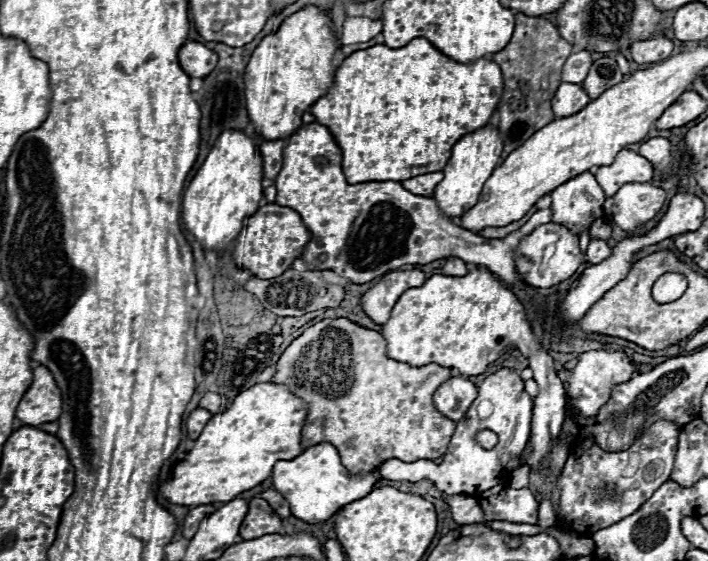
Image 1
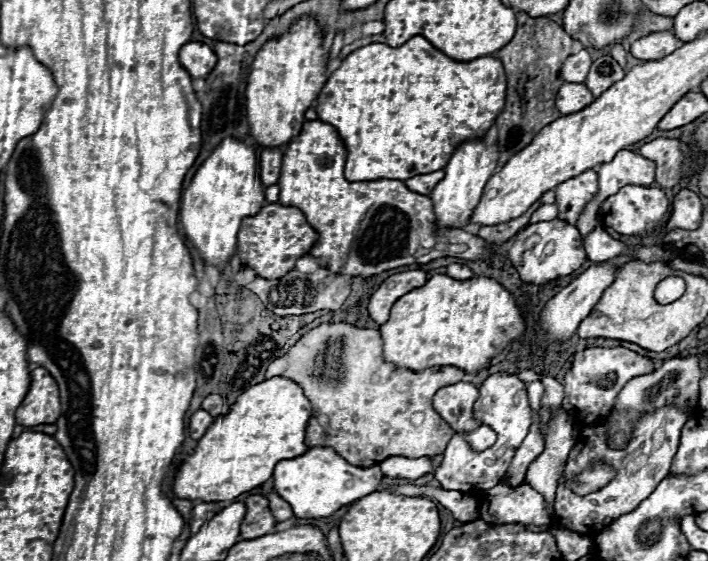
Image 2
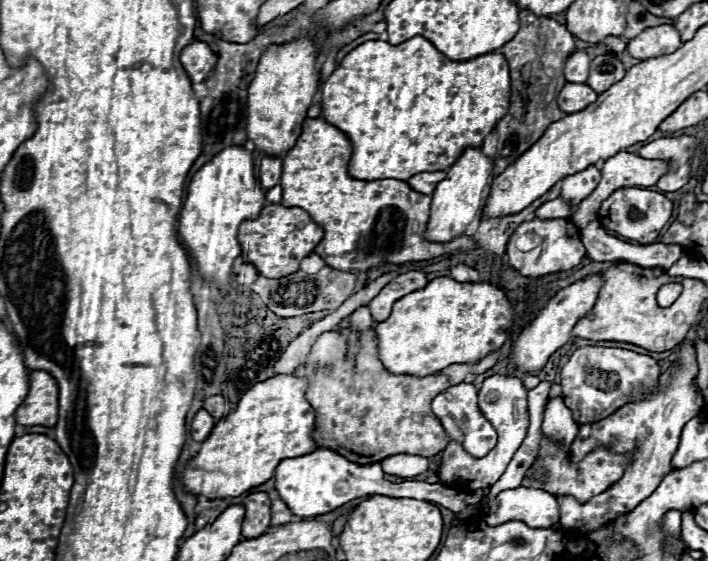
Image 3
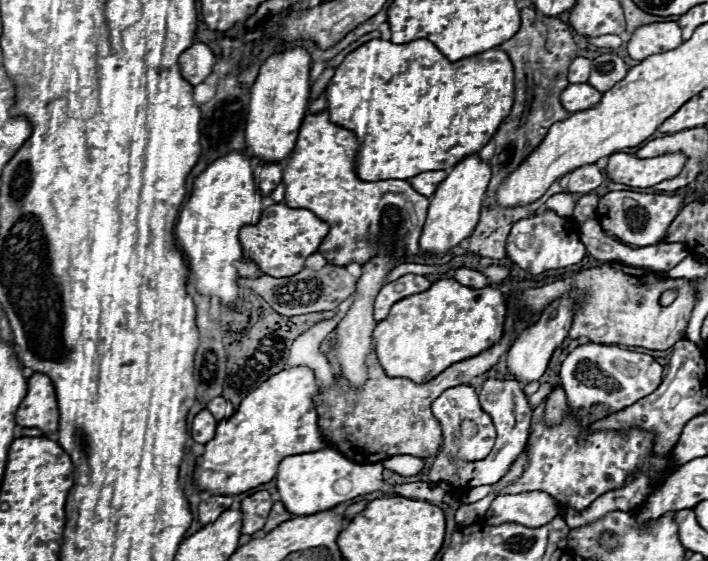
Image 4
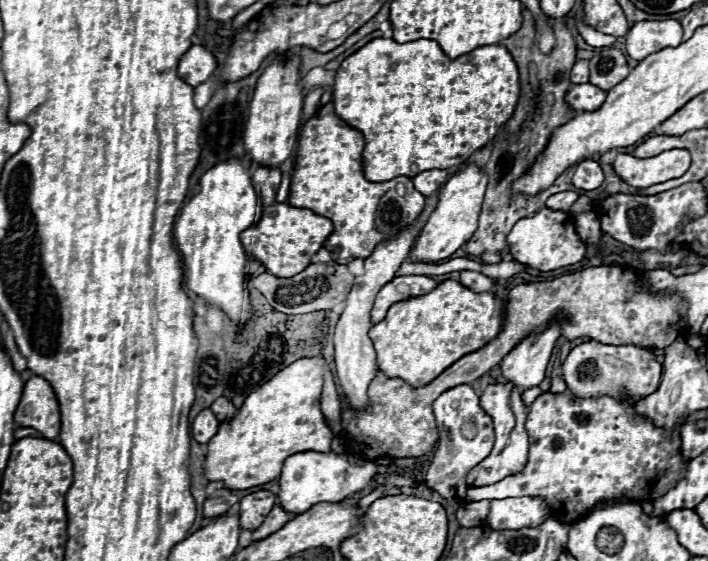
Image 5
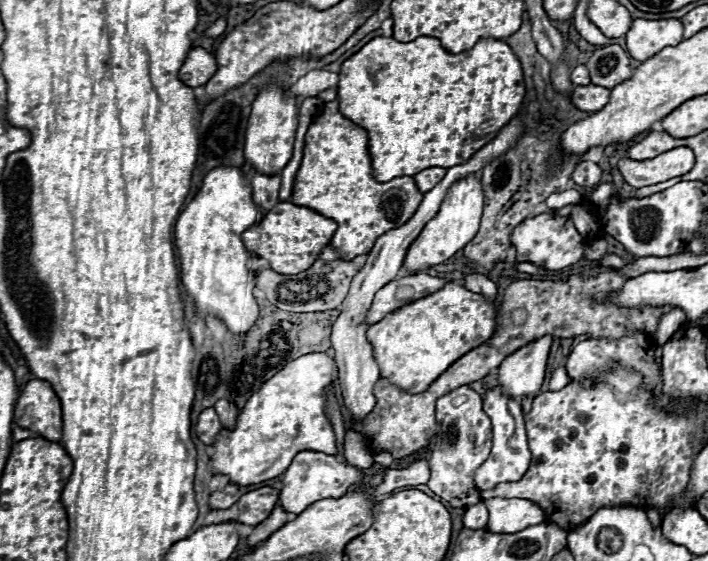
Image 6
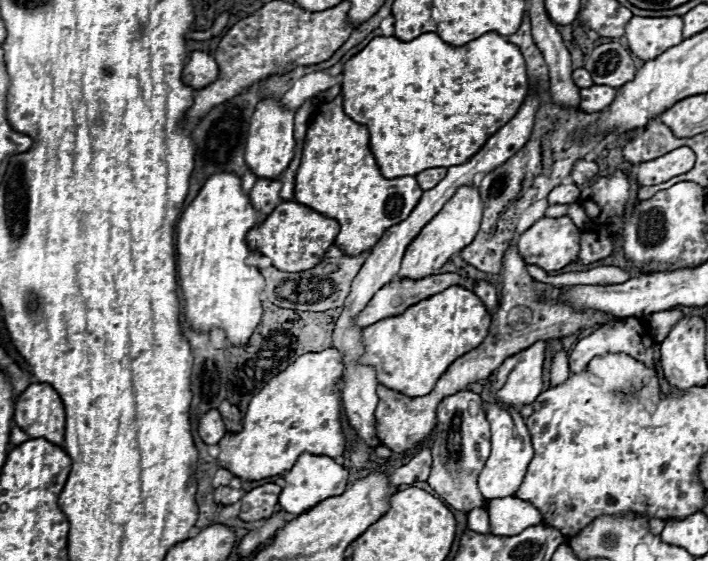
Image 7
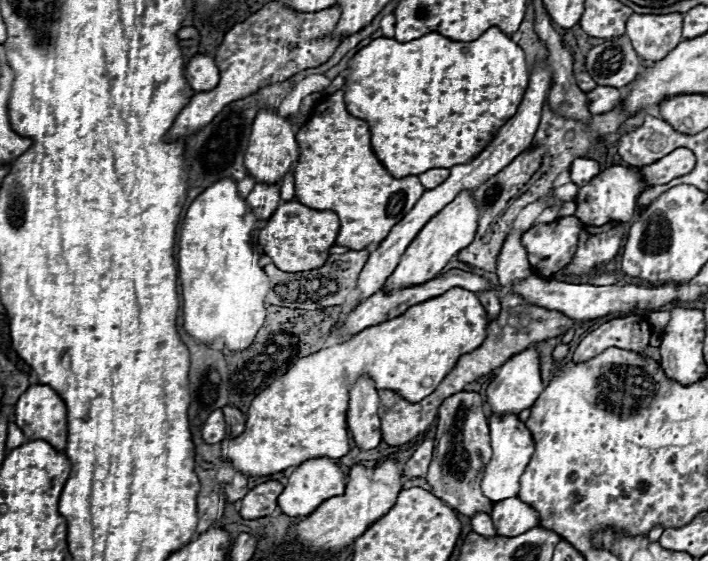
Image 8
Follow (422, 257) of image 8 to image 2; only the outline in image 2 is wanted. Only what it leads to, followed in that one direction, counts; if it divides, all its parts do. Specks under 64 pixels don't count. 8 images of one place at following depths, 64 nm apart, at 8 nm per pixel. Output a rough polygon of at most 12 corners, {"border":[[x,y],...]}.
{"border":[[470,140],[430,194],[438,228],[464,228],[498,146]]}

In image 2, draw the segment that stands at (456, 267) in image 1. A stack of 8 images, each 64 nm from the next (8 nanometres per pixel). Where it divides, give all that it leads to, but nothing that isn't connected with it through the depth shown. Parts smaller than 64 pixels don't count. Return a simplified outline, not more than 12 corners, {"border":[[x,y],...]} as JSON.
{"border":[[450,264],[448,276],[468,280],[474,274],[468,266]]}

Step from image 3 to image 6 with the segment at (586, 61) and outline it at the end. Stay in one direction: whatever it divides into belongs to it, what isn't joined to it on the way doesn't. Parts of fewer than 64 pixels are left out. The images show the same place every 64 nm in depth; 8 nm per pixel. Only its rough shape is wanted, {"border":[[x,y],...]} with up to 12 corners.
{"border":[[584,64],[572,70],[570,78],[576,86],[588,86],[590,76]]}

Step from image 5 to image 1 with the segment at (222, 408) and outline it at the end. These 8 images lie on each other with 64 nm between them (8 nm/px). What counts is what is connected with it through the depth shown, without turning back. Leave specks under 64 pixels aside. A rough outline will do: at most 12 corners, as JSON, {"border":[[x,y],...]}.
{"border":[[206,392],[200,408],[212,414],[222,412],[222,396]]}

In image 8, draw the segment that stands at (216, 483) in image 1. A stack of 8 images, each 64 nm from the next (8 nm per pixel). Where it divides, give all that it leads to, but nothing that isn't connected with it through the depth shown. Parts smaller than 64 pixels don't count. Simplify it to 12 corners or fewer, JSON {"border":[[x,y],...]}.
{"border":[[474,292],[414,304],[300,358],[222,458],[266,476],[348,454],[368,376],[430,396],[486,338]]}

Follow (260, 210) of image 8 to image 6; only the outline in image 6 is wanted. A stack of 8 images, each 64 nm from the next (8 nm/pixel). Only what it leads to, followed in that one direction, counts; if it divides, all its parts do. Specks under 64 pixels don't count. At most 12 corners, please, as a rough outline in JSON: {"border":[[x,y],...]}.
{"border":[[256,172],[253,199],[262,210],[274,208],[281,179]]}

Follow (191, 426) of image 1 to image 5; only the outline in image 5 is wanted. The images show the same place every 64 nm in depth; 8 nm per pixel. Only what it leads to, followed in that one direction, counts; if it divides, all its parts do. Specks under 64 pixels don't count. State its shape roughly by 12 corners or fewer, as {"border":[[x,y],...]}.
{"border":[[210,408],[202,410],[192,424],[192,436],[208,444],[218,432],[220,420]]}

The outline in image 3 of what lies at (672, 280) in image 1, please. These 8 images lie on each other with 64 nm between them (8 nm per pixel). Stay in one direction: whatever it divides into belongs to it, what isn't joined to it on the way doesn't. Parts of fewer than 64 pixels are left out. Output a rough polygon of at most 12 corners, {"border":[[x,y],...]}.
{"border":[[680,284],[662,286],[658,304],[668,308],[682,292]]}

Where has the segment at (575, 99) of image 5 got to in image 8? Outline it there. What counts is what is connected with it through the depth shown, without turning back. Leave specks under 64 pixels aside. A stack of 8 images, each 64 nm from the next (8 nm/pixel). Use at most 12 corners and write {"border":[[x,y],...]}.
{"border":[[598,86],[586,96],[592,114],[620,104],[620,90]]}

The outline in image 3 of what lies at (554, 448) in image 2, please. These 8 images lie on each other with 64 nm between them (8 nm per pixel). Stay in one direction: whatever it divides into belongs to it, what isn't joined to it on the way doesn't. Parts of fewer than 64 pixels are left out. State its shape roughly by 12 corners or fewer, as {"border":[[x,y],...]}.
{"border":[[552,398],[544,410],[542,432],[566,446],[576,438],[578,424],[564,406]]}

